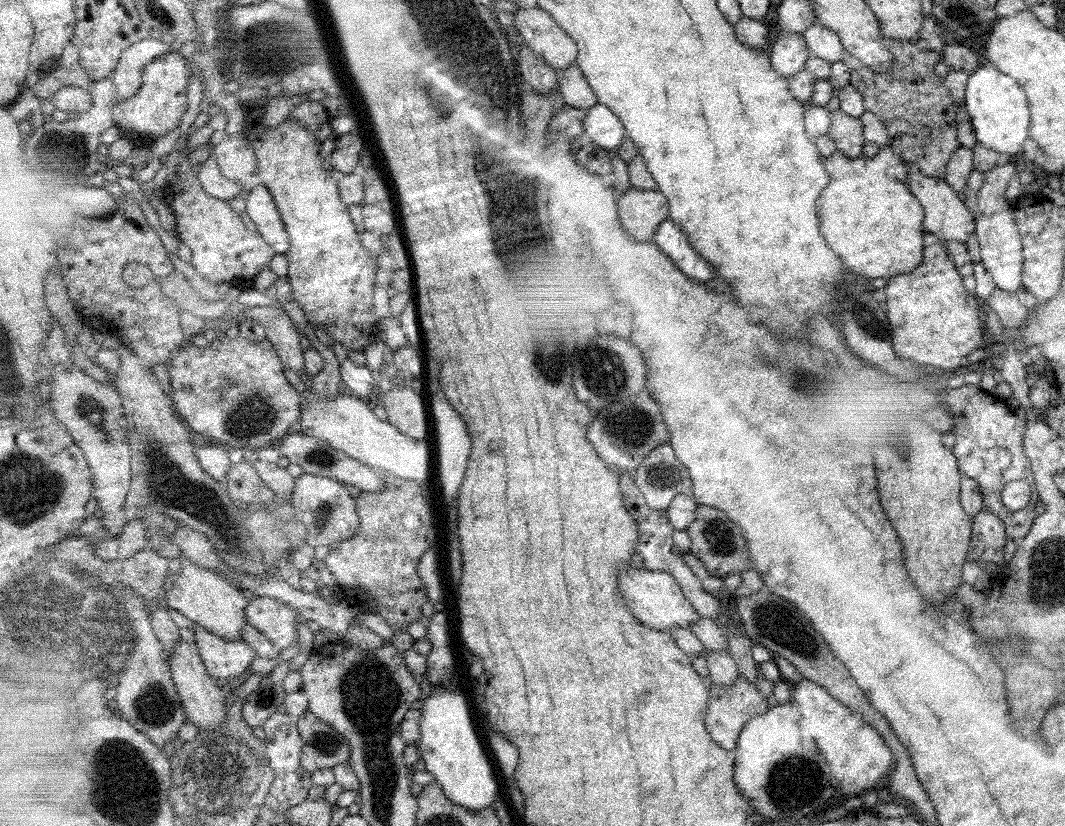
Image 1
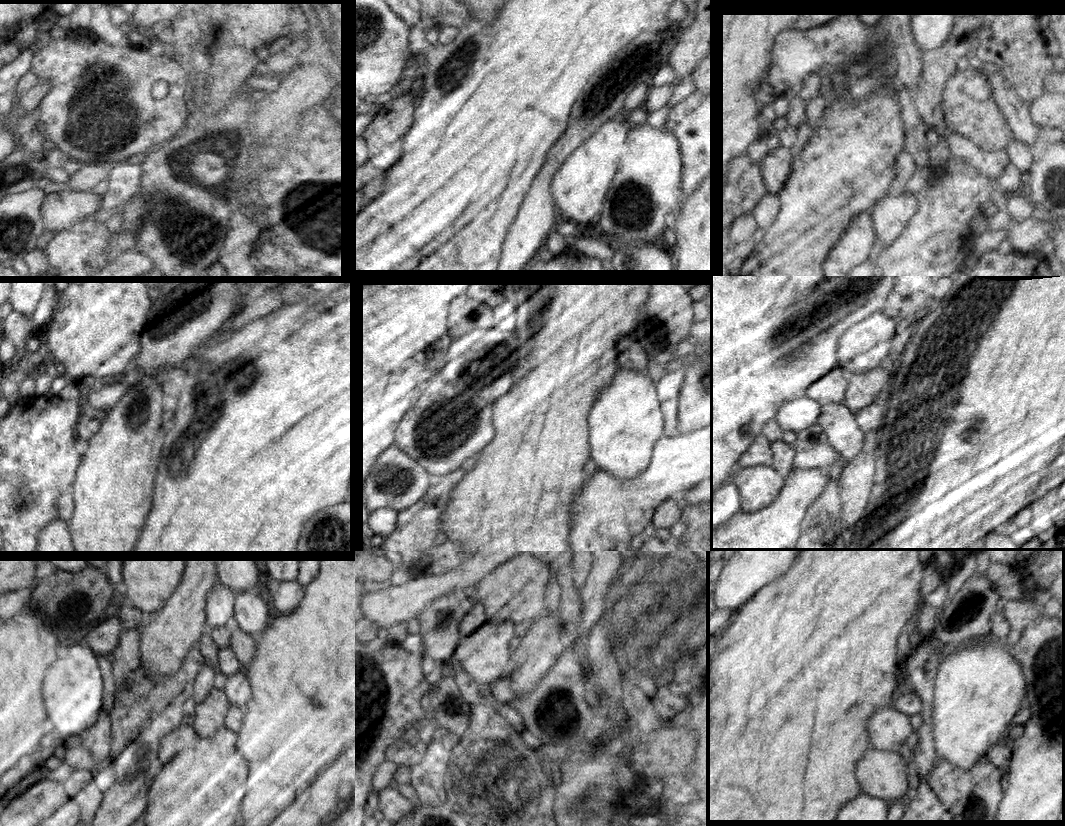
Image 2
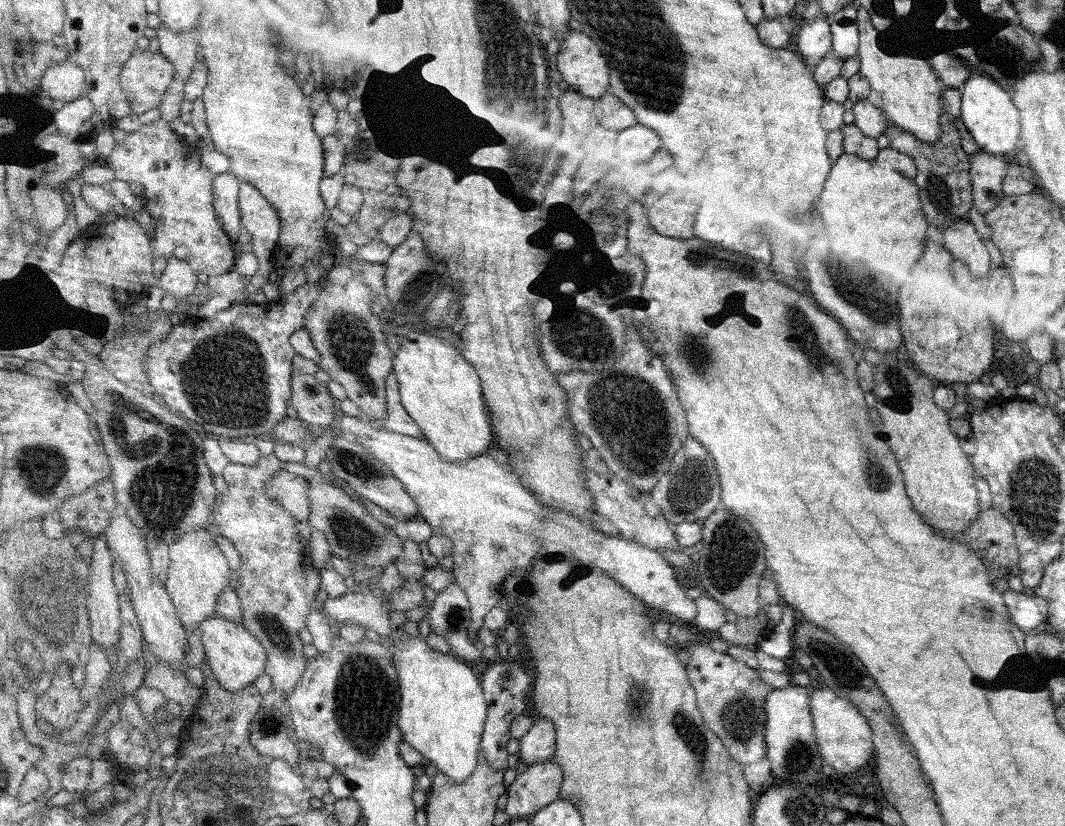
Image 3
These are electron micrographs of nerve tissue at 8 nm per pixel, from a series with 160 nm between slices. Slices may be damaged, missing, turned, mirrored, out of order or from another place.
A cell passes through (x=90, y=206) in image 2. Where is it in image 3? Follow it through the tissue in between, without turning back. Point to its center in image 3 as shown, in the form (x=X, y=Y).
(x=290, y=490)

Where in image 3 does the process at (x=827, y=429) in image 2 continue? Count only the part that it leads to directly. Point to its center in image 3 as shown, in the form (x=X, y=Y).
(x=592, y=170)

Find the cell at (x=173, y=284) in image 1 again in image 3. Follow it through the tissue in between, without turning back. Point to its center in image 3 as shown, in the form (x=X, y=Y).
(x=180, y=279)

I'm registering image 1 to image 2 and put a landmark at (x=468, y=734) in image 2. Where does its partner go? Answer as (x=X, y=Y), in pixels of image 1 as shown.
(x=248, y=726)

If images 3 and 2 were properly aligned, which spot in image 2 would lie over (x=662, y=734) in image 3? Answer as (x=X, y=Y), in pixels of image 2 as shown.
(x=740, y=737)

